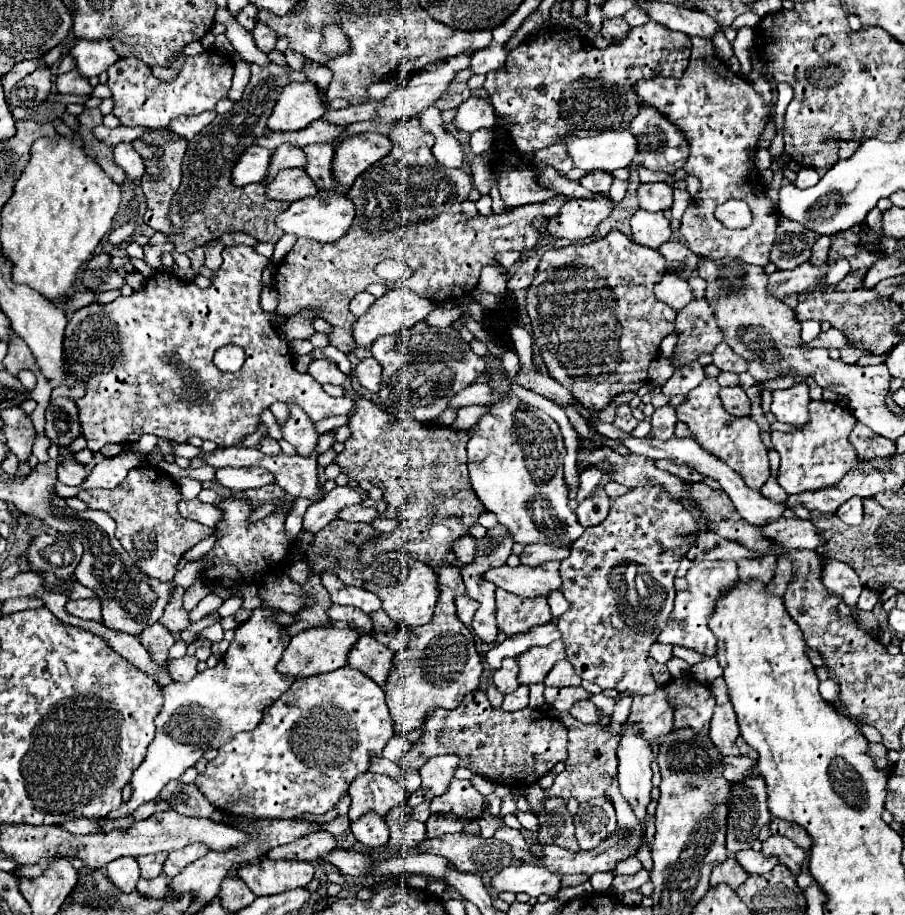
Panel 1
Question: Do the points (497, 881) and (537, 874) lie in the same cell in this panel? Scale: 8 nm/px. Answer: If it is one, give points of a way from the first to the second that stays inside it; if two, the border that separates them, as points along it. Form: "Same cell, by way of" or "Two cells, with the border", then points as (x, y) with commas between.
Same cell, by way of (517, 878)

